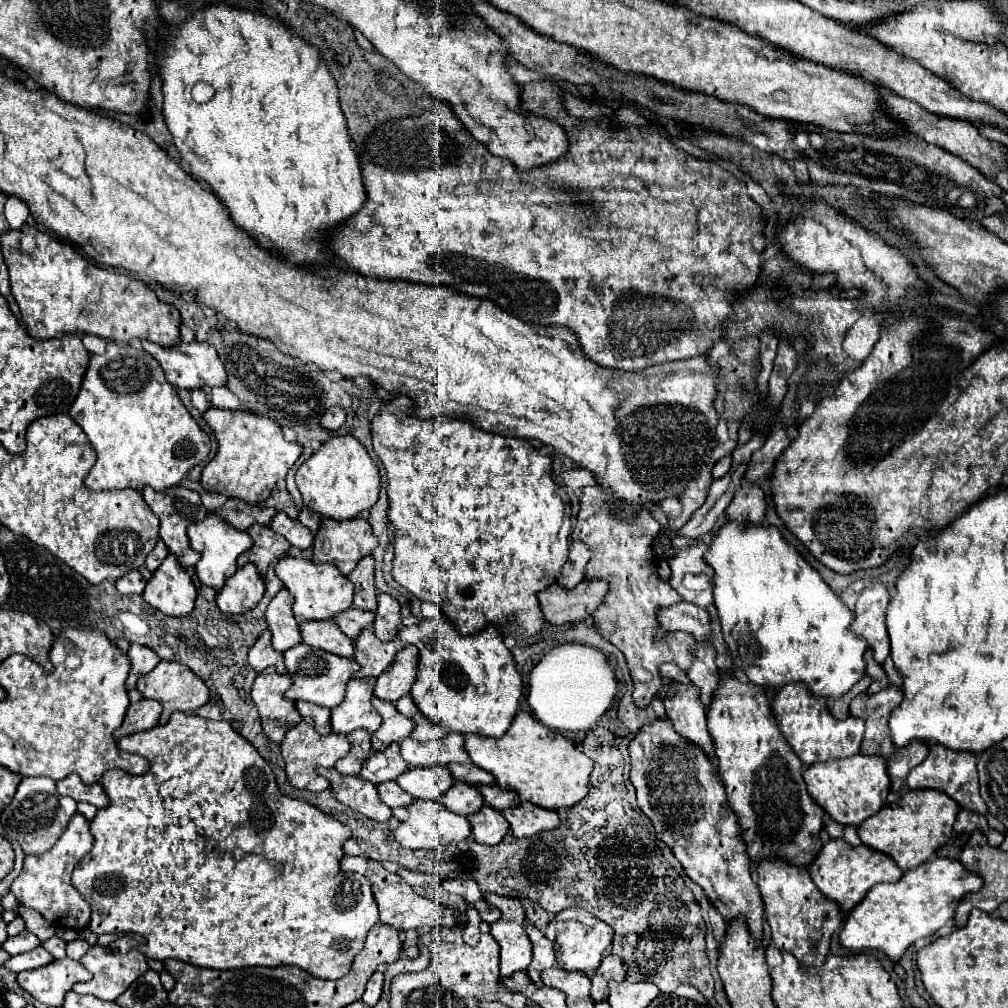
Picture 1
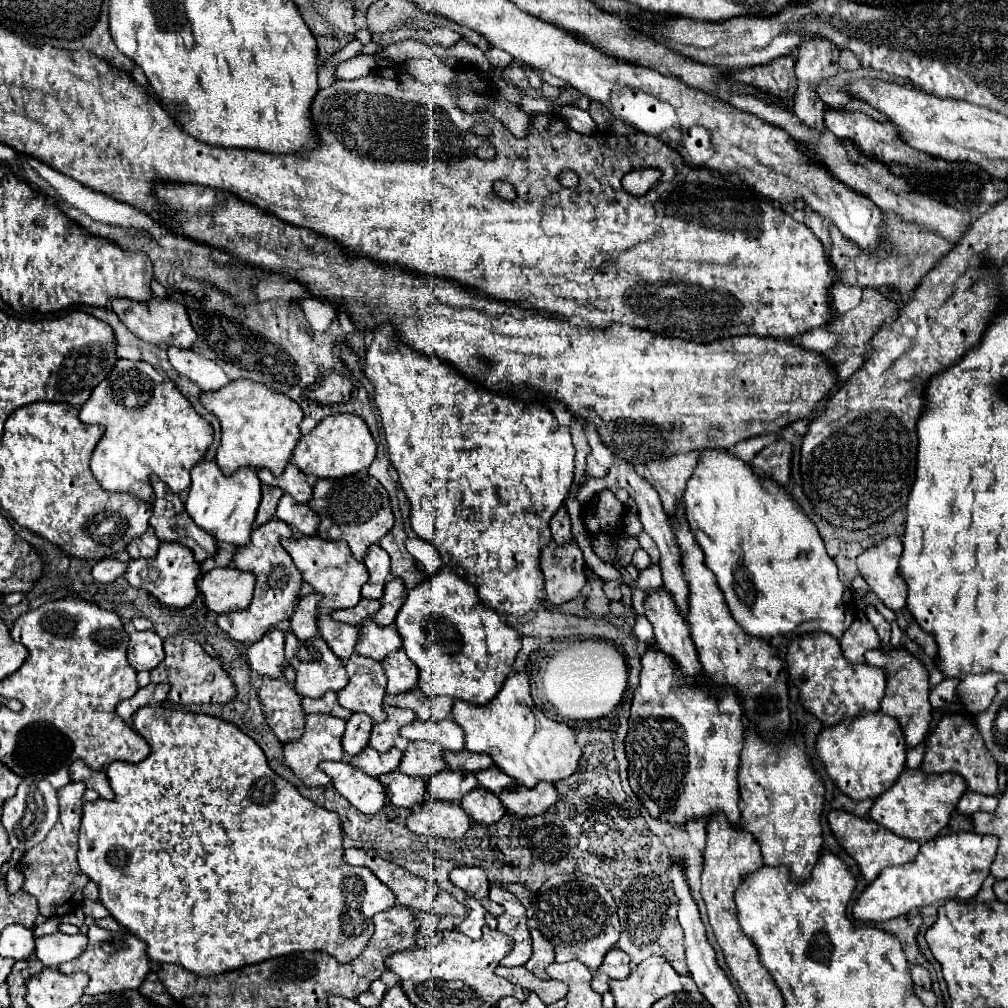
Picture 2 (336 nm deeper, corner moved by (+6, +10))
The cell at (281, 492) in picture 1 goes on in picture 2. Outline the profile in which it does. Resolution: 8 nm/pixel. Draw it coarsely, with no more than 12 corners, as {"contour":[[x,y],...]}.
{"contour":[[293,464],[281,476],[257,470],[263,484],[279,486],[299,504],[313,496],[309,478]]}

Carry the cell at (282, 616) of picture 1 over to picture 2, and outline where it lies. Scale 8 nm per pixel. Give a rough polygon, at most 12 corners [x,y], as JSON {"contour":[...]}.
{"contour":[[319,594],[303,596],[291,616],[299,640],[319,636]]}

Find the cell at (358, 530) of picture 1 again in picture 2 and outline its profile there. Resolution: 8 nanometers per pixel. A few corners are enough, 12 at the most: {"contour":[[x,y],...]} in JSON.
{"contour":[[367,470],[319,478],[317,534],[357,560],[391,532],[387,490]]}

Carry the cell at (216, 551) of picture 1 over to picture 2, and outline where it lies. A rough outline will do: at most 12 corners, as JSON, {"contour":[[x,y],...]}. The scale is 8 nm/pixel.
{"contour":[[191,468],[185,508],[221,542],[245,546],[261,502],[253,468]]}

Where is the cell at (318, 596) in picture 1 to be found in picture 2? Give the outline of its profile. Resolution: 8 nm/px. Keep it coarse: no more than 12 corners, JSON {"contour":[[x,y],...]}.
{"contour":[[283,538],[319,608],[353,608],[369,578],[347,542]]}

